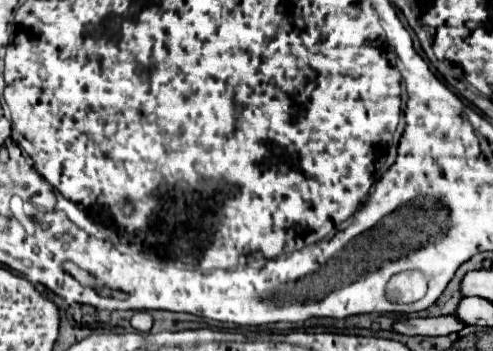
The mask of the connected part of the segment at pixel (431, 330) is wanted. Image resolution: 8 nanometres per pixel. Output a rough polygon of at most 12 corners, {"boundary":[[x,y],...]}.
{"boundary":[[454,313],[412,317],[394,325],[404,335],[450,335],[464,325]]}

